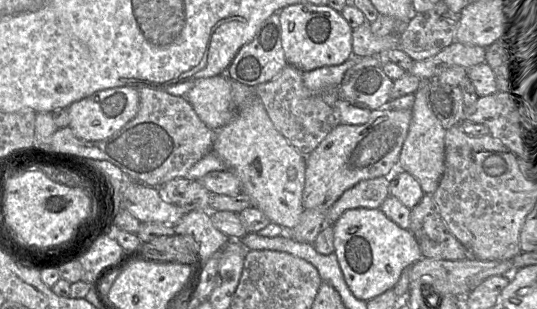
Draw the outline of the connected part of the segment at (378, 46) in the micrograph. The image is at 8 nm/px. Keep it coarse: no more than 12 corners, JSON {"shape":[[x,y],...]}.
{"shape":[[365,20],[352,28],[352,54],[367,56],[399,45],[399,34],[377,36]]}

